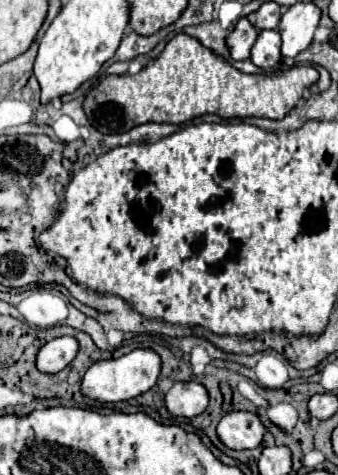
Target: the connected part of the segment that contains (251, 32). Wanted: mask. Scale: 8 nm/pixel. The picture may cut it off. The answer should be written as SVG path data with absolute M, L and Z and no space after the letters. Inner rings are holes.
M240 18L238 24L234 26L234 30L230 32L230 36L226 38L232 58L234 60L248 60L250 48L256 42L256 36L258 36L258 28L248 18Z

